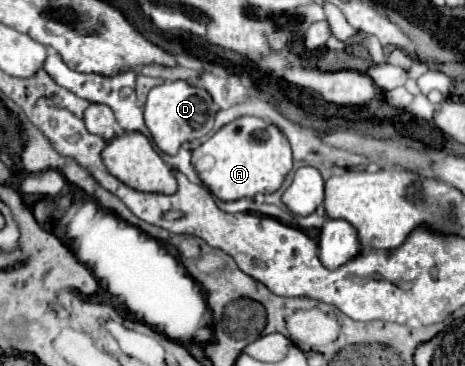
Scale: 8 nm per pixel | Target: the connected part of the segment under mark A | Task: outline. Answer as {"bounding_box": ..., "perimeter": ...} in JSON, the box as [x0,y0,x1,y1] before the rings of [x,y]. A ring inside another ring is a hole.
{"bounding_box":[192,116,292,202],"perimeter":[[[242,116],[222,126],[204,144],[200,144],[192,152],[192,166],[218,200],[234,202],[256,194],[276,192],[292,170],[292,150],[286,136],[274,124],[254,116]]]}

